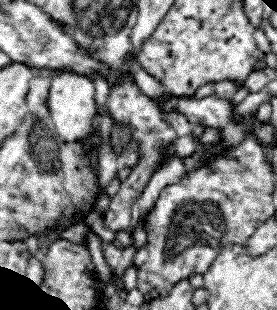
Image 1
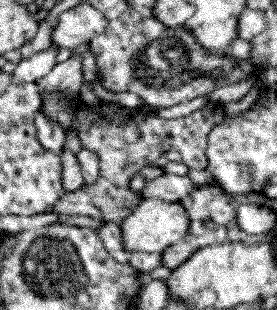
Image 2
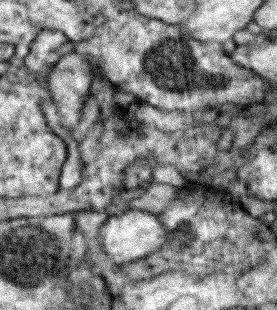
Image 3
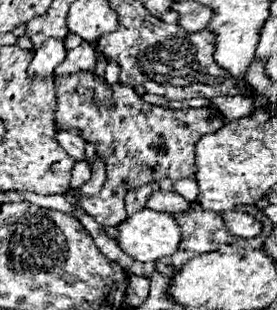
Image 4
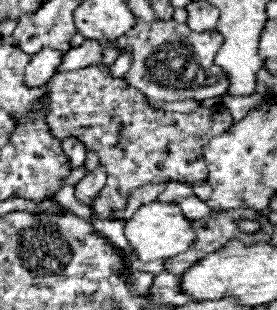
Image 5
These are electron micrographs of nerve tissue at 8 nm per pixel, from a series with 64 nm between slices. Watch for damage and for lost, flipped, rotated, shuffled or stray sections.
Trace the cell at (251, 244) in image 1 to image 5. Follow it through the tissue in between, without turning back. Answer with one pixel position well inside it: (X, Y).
(202, 16)

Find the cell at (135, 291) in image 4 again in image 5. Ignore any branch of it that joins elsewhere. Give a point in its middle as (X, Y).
(141, 282)

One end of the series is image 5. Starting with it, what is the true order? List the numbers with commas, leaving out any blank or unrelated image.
5, 4, 2, 3, 1

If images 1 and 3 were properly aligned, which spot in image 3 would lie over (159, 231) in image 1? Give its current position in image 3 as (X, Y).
(199, 99)

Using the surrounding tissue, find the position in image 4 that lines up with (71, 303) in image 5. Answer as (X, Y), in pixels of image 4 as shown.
(67, 298)

